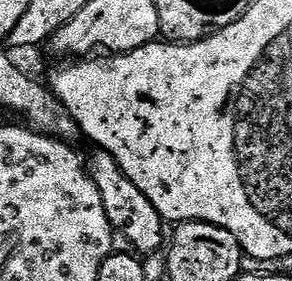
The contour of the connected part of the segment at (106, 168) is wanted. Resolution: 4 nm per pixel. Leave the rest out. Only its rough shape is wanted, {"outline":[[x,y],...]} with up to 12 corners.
{"outline":[[109,153],[85,167],[105,218],[136,253],[160,251],[164,218]]}

